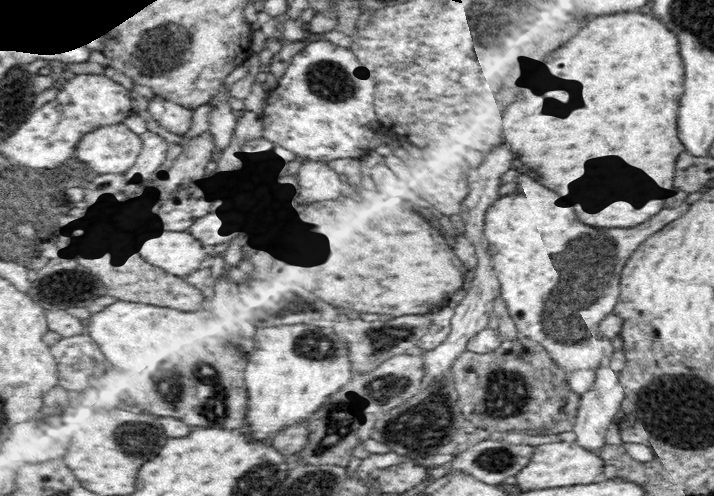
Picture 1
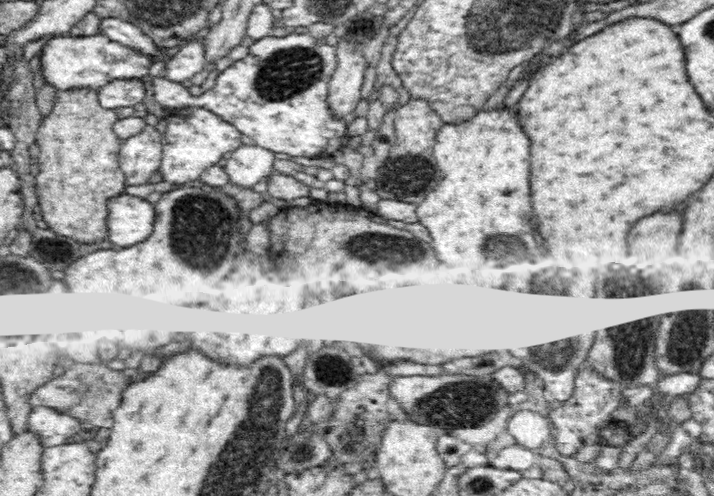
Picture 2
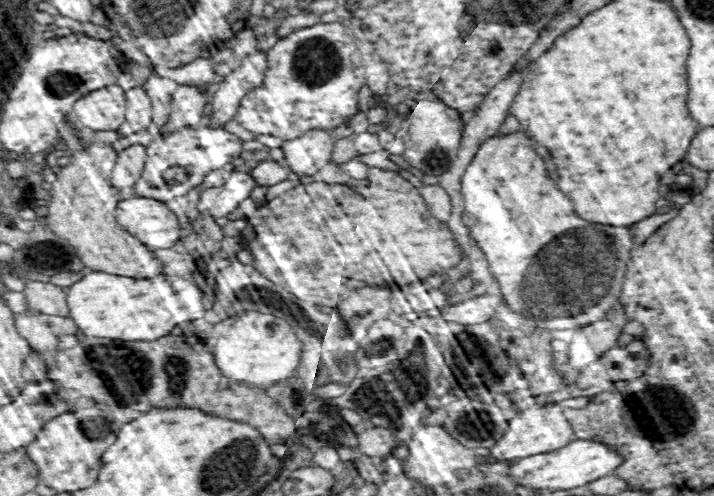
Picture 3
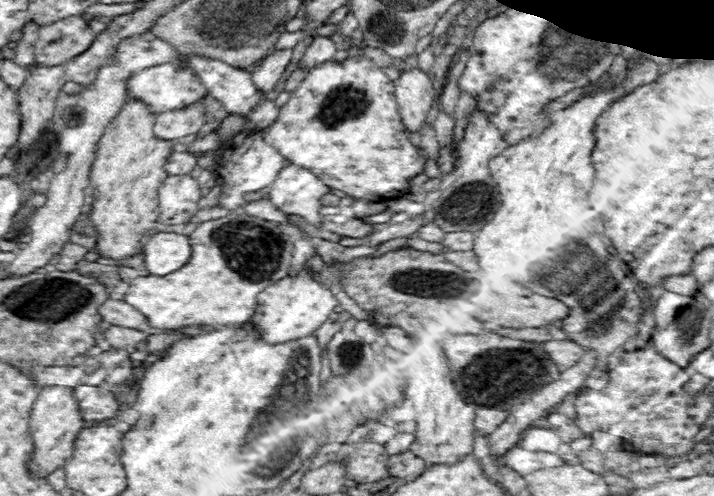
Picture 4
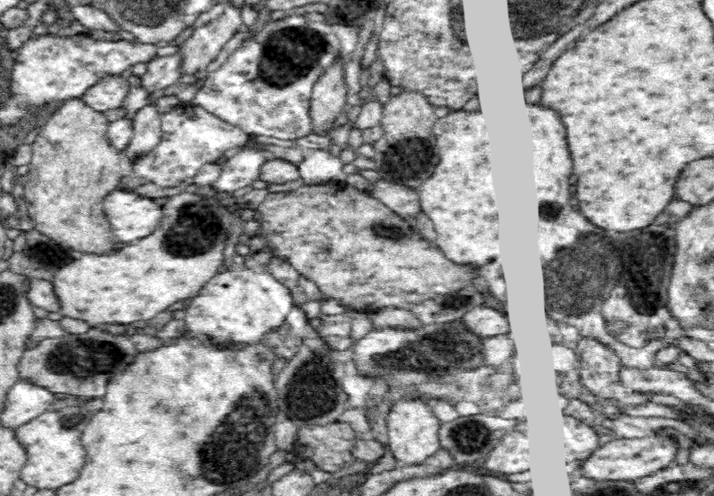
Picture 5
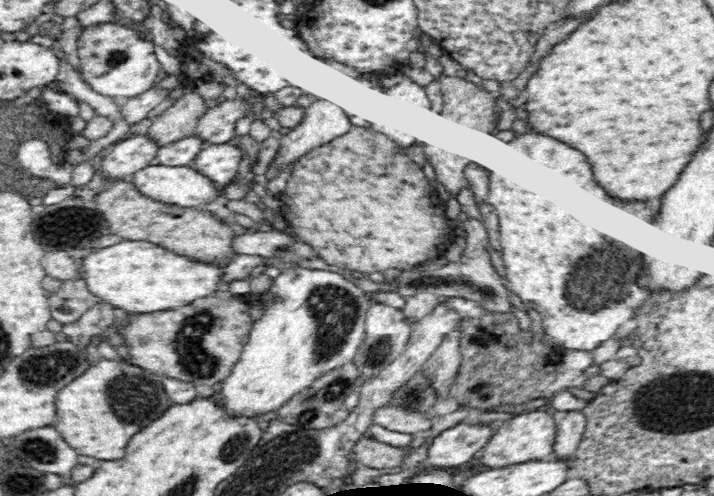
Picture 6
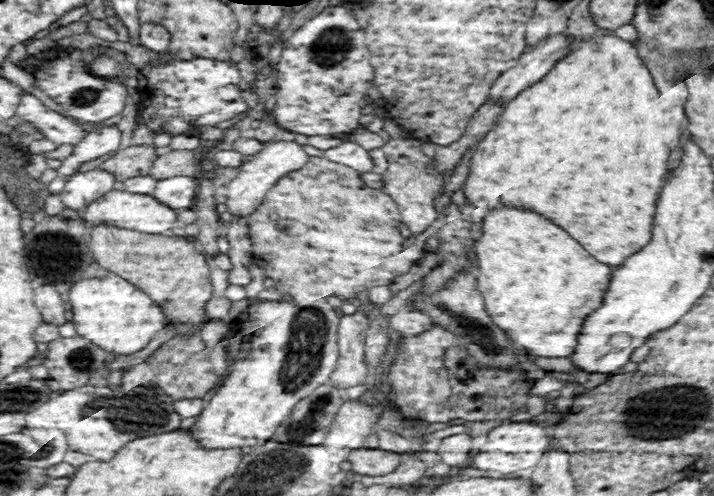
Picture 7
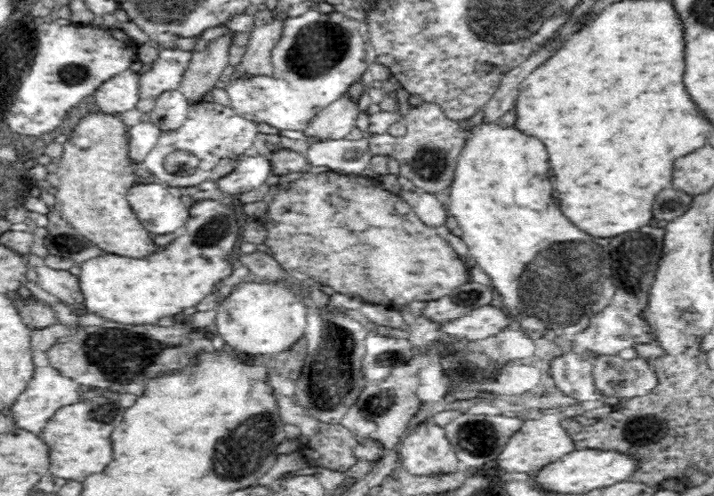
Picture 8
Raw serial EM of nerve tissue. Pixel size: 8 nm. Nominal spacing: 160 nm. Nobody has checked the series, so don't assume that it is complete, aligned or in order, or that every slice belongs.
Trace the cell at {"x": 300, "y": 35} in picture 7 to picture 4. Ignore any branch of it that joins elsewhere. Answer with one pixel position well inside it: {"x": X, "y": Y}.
{"x": 346, "y": 118}

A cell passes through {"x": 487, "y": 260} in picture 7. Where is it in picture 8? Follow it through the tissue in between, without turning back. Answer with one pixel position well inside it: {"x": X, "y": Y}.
{"x": 501, "y": 194}

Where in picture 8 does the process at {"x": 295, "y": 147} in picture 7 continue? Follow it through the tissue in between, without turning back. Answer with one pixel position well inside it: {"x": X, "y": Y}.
{"x": 336, "y": 122}

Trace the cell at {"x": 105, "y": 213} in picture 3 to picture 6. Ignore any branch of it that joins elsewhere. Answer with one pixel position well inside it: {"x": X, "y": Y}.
{"x": 188, "y": 233}

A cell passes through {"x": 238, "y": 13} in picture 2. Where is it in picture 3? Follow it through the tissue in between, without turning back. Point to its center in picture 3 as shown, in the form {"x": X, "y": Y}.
{"x": 187, "y": 105}

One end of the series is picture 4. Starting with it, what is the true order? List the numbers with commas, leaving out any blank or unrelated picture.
4, 2, 5, 8, 3, 1, 6, 7

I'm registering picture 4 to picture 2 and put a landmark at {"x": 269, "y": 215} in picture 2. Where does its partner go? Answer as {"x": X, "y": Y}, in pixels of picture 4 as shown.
{"x": 312, "y": 244}

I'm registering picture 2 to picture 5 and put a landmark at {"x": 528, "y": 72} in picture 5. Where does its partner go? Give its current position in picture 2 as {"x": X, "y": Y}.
{"x": 491, "y": 100}

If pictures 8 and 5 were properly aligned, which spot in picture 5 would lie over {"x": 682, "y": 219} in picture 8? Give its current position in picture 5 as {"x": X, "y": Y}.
{"x": 693, "y": 217}

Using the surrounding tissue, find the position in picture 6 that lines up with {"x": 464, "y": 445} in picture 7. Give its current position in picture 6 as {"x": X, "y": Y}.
{"x": 466, "y": 441}

